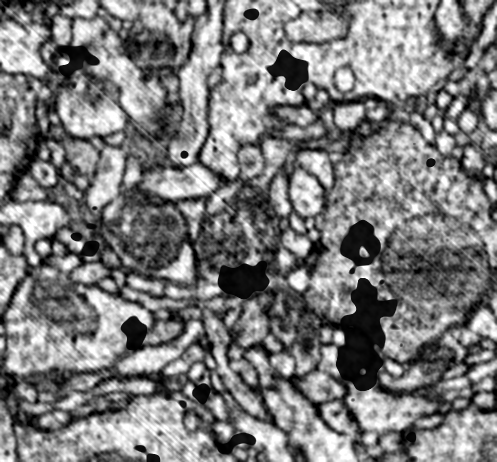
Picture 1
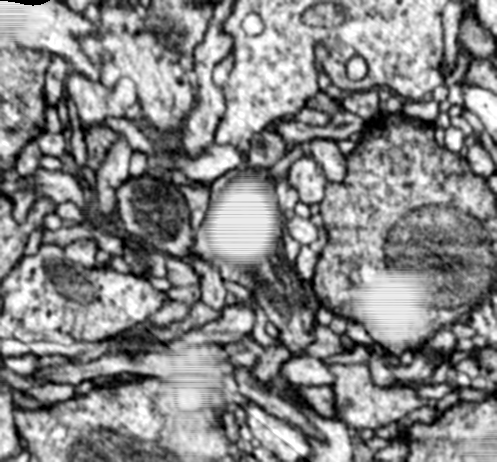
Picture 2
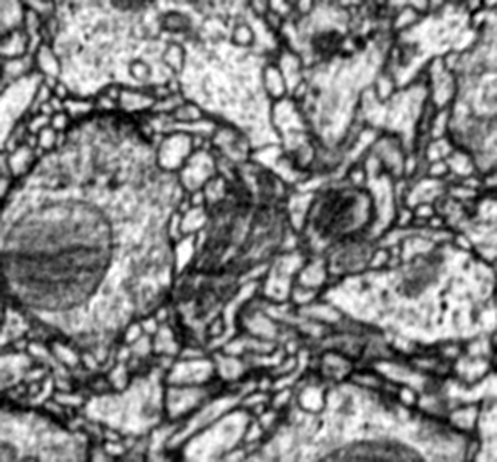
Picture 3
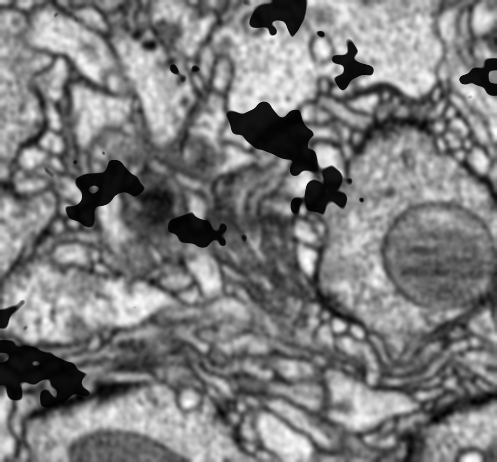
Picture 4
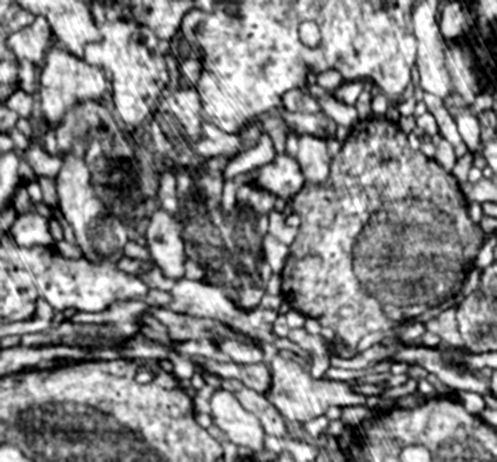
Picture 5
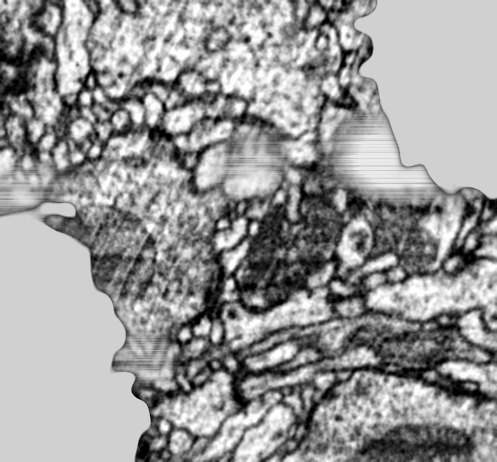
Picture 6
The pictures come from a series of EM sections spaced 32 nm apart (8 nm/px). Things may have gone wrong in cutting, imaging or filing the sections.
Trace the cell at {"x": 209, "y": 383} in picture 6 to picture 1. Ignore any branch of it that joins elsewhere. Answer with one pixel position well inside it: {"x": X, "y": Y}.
{"x": 376, "y": 410}

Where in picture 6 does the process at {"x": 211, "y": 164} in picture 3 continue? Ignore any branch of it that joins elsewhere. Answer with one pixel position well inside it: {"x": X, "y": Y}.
{"x": 243, "y": 182}

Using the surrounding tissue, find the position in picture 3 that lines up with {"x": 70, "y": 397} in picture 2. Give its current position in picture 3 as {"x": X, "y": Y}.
{"x": 422, "y": 409}

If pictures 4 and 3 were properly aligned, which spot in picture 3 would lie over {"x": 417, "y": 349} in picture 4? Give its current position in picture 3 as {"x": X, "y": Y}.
{"x": 79, "y": 352}

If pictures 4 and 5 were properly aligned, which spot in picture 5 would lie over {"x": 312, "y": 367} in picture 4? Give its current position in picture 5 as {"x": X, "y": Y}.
{"x": 264, "y": 355}

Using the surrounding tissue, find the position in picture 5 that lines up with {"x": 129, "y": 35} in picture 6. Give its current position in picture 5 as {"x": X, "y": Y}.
{"x": 383, "y": 34}

